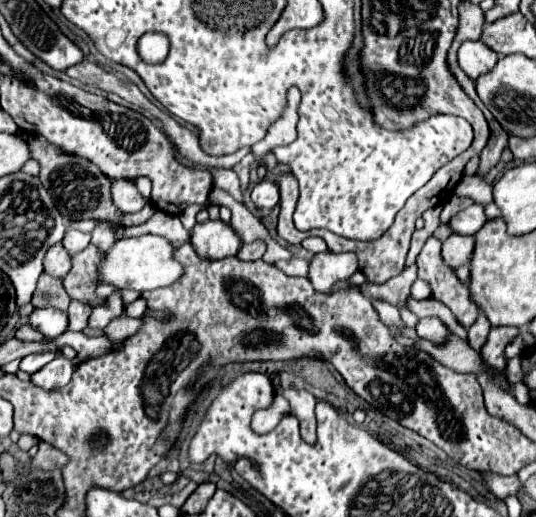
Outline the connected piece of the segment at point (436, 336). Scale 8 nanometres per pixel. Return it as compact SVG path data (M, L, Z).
M421 318L417 322L417 334L431 342L443 342L445 336L449 334L449 330L443 326L443 322L439 318Z

